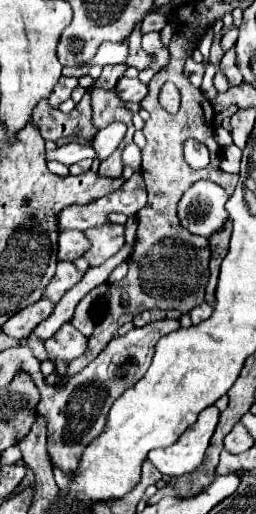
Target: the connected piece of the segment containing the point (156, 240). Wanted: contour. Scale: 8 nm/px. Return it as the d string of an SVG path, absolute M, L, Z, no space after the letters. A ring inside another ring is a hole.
M197 23L193 25L183 25L175 31L171 43L169 43L169 51L171 51L171 61L165 69L161 69L149 83L149 95L141 101L141 107L145 111L151 113L151 119L145 123L143 133L147 137L147 147L143 149L143 161L141 161L141 173L145 179L145 187L149 193L149 201L147 205L137 213L137 221L139 221L139 229L137 229L137 243L133 247L133 253L129 257L129 271L125 275L125 279L109 285L109 313L105 315L105 319L95 325L95 331L89 339L87 351L73 359L67 367L67 373L62 377L62 382L66 381L71 373L79 373L79 369L83 369L87 363L91 363L103 349L105 345L111 341L111 337L117 333L117 329L131 321L137 313L145 311L145 309L179 309L181 313L189 313L193 307L203 303L203 295L205 295L205 287L209 281L209 257L211 257L211 247L209 247L209 239L205 237L197 237L193 233L187 233L181 225L179 225L179 217L175 213L179 199L183 197L183 193L199 179L211 179L213 183L221 185L227 195L231 197L237 185L237 177L239 175L227 175L219 169L221 163L221 147L215 143L215 129L193 129L195 123L199 121L211 121L213 123L213 105L211 101L205 97L205 93L191 85L191 81L185 77L183 65L185 59L189 57L189 47L191 41L195 37L195 29ZM165 81L171 81L177 85L179 93L181 93L181 107L177 113L167 113L163 111L163 107L159 105L159 91L153 91L153 87L161 87ZM187 139L195 139L199 143L203 143L209 153L211 153L211 163L205 169L191 169L185 159L183 159L183 143Z

